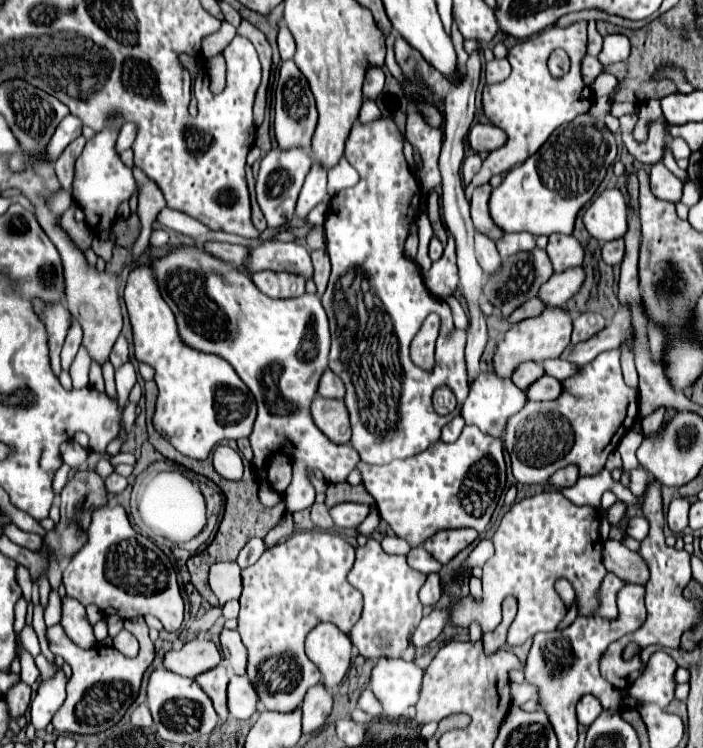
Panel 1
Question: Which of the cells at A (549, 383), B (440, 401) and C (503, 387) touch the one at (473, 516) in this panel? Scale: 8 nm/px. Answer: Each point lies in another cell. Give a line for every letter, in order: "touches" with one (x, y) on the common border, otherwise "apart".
A: apart
B: apart
C: touches (483, 432)

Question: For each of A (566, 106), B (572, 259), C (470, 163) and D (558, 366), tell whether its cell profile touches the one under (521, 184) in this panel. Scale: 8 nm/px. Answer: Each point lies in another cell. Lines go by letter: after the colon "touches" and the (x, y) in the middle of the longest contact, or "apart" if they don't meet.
A: touches (544, 142)
B: touches (560, 233)
C: apart
D: apart

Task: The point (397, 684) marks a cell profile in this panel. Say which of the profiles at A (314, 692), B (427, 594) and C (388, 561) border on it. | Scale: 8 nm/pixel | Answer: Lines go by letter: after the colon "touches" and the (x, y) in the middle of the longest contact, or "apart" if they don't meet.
A: apart
B: apart
C: touches (395, 657)

